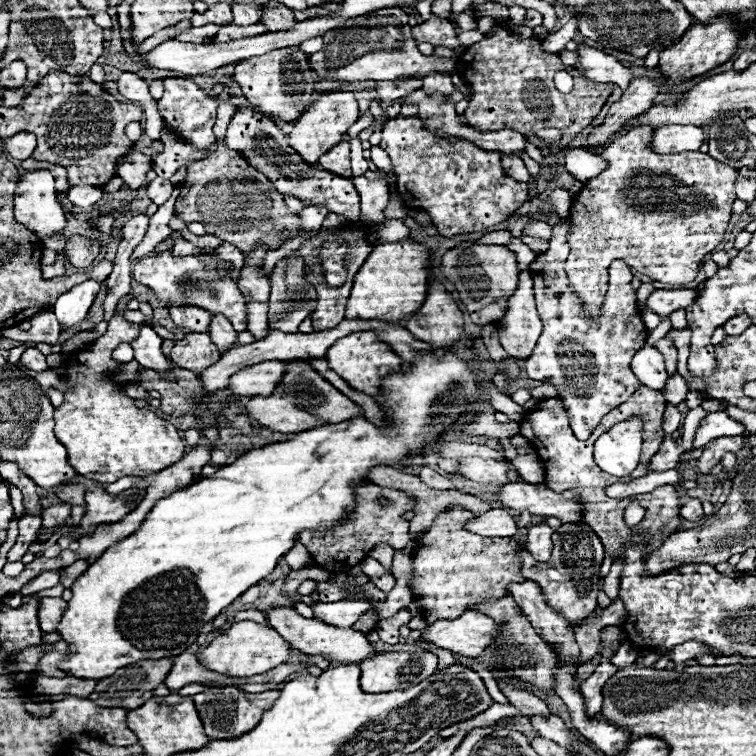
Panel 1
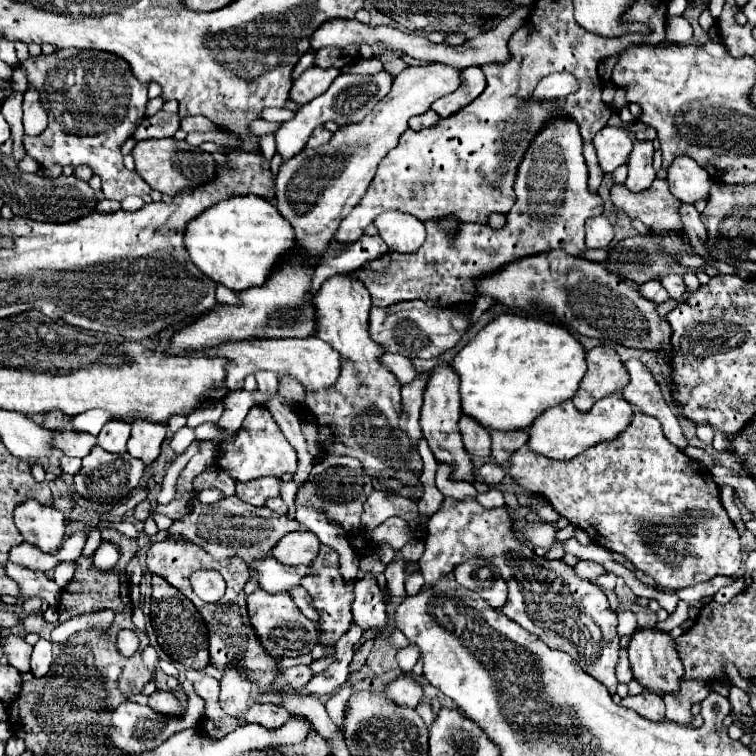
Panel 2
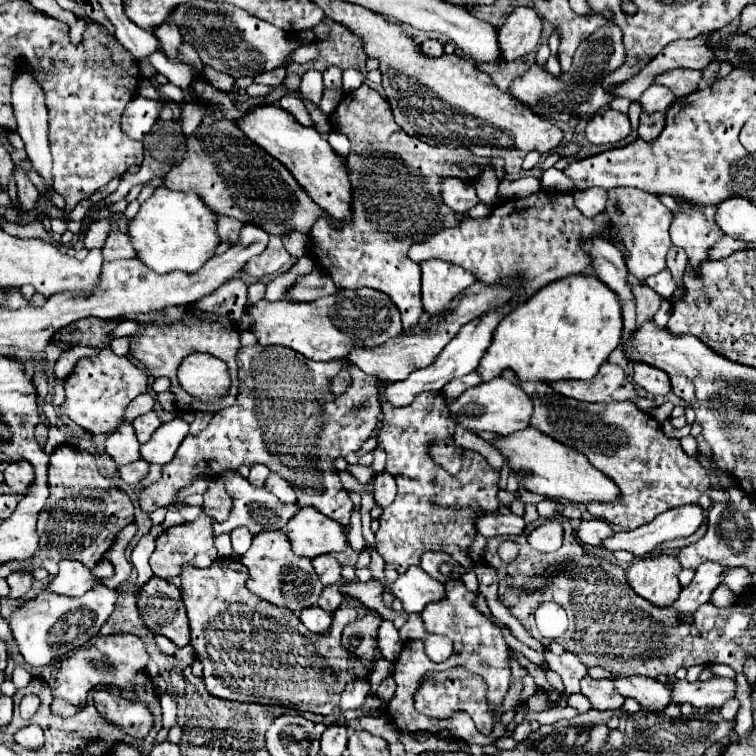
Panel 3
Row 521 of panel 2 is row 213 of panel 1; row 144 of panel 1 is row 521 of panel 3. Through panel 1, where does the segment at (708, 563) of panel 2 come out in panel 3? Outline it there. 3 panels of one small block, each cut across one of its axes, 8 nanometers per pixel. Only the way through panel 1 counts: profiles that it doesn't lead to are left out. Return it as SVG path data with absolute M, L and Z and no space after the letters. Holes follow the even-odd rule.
M504 372L502 376L514 384L520 384L520 388L532 396L534 414L530 418L530 426L542 430L564 446L580 450L580 454L584 454L592 466L618 482L620 498L616 502L594 502L586 508L594 518L606 520L622 530L636 530L670 508L698 504L700 496L708 494L708 490L712 502L730 500L726 490L712 486L702 464L684 454L680 440L666 438L658 420L638 410L632 402L580 402L556 394L550 384L544 382L518 382L514 380L512 372Z

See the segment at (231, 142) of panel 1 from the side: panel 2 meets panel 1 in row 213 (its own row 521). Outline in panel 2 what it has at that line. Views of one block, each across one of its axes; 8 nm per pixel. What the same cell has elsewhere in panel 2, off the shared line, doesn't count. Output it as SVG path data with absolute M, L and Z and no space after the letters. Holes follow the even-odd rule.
M326 456L324 460L314 464L308 480L298 486L294 498L298 504L322 510L328 520L336 522L346 532L358 532L362 506L372 490L372 478L364 472L360 460L350 456Z

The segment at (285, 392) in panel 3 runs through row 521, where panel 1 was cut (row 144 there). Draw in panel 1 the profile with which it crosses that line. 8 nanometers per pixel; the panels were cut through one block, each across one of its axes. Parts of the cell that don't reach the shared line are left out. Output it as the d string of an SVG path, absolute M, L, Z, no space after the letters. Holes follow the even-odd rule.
M342 140L336 146L332 146L326 154L322 154L318 158L318 164L324 166L324 170L332 170L332 174L344 174L348 178L350 176L348 150L350 150L348 140Z

